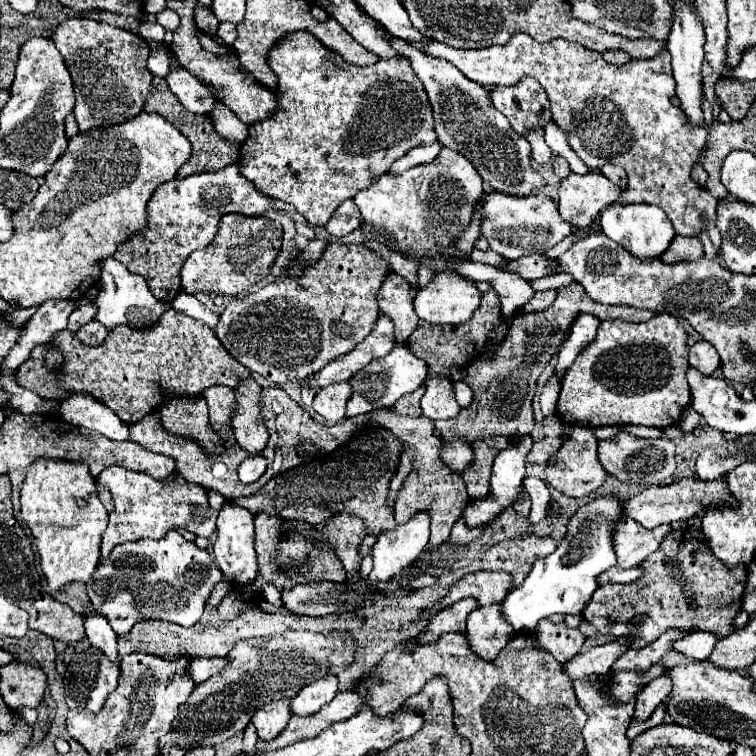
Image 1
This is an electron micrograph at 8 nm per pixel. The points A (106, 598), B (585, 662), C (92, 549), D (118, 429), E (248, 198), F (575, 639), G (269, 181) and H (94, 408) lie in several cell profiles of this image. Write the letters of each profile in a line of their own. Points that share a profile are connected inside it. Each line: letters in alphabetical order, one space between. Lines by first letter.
A
B
C
D H
E
F
G

